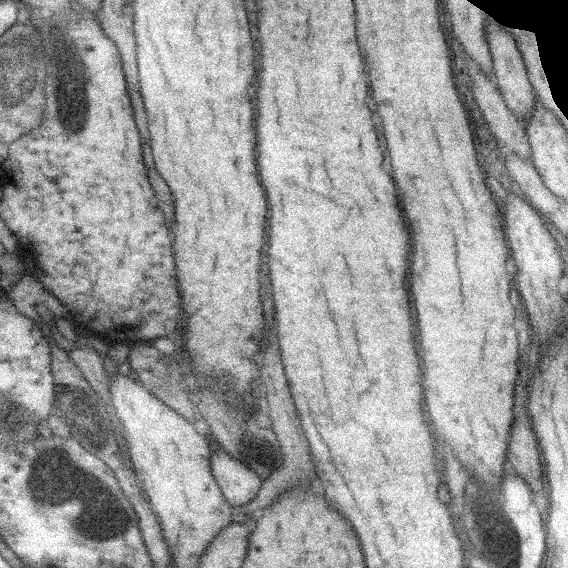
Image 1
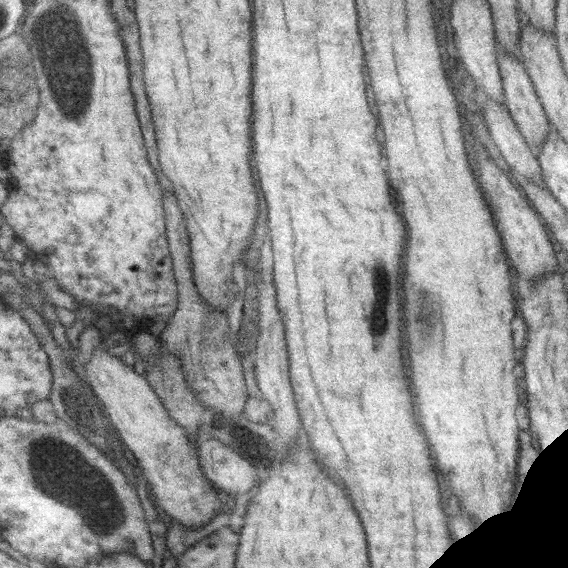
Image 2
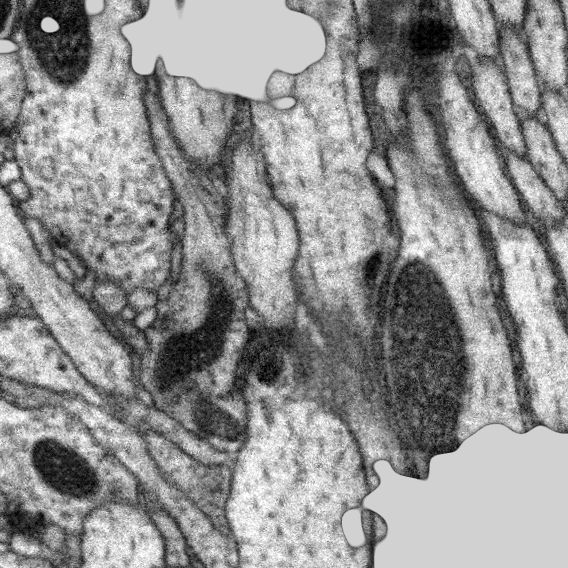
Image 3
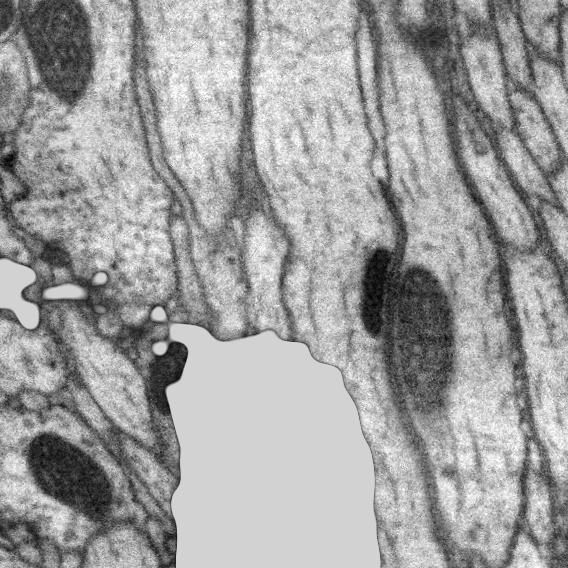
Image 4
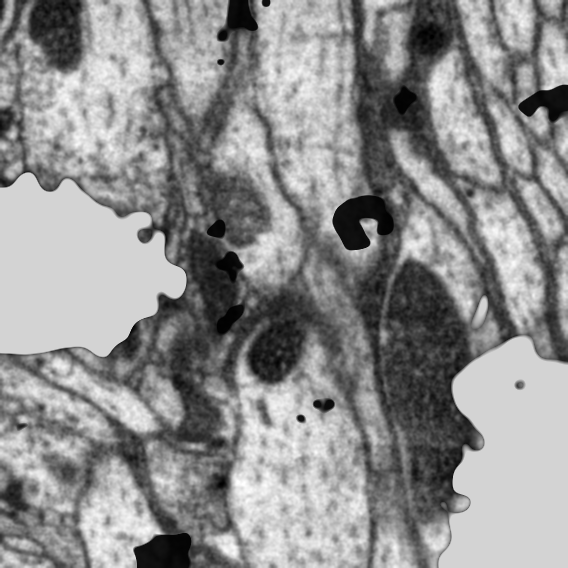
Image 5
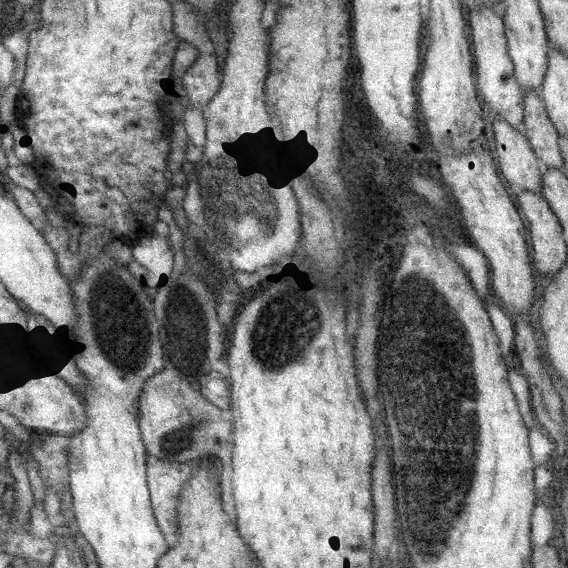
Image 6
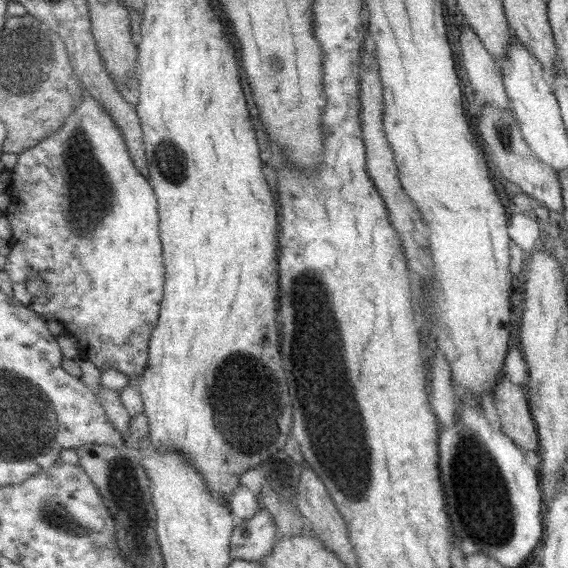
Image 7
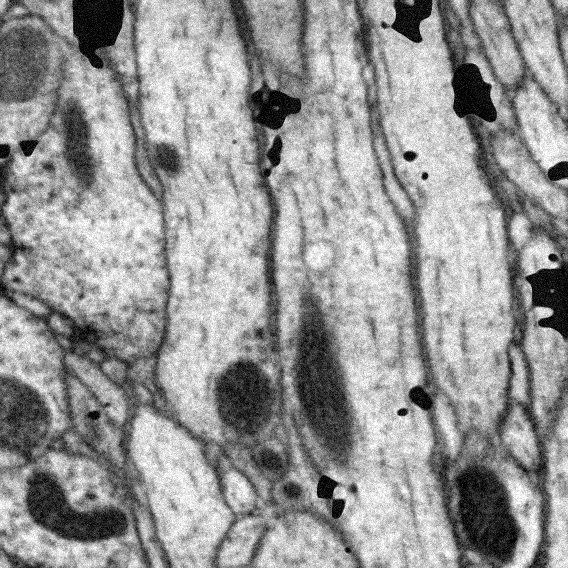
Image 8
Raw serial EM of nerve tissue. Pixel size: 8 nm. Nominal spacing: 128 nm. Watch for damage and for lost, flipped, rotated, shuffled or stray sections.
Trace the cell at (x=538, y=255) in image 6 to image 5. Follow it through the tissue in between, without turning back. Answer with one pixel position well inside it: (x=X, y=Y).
(x=550, y=220)

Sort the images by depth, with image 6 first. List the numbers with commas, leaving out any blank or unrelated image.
6, 5, 3, 4, 2, 1, 8, 7

